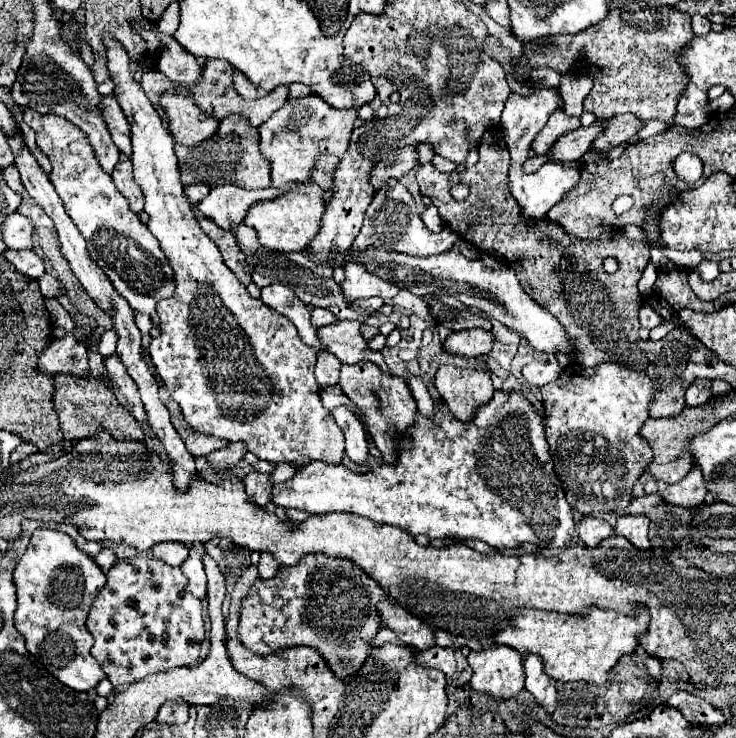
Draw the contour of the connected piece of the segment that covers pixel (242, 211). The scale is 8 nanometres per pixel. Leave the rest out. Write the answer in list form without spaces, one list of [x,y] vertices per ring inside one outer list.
[[[292,182],[282,188],[270,186],[270,188],[260,188],[260,190],[244,190],[234,184],[222,184],[222,186],[212,188],[210,194],[200,202],[200,212],[208,216],[210,220],[214,220],[220,228],[230,230],[232,224],[240,224],[244,220],[244,216],[254,204],[276,200],[288,194],[290,190],[294,190],[296,186],[300,184]]]

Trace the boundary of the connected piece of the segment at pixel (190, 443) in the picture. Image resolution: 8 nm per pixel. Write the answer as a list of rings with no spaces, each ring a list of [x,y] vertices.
[[[168,400],[166,406],[168,406],[168,410],[170,410],[174,428],[178,430],[178,434],[182,436],[186,448],[188,448],[194,456],[210,454],[210,452],[220,450],[229,444],[227,440],[218,440],[218,438],[214,438],[214,436],[200,434],[200,432],[196,432],[192,426],[188,426],[188,422],[184,420],[184,416],[182,416],[182,412],[180,412],[180,408],[178,408],[178,404],[176,404],[174,400]]]

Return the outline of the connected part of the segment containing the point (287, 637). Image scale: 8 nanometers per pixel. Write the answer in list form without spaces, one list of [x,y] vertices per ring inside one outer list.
[[[306,556],[302,564],[294,564],[290,568],[280,566],[280,572],[274,578],[254,582],[248,598],[242,602],[242,618],[238,630],[240,640],[248,650],[256,654],[270,654],[294,644],[316,646],[322,656],[326,656],[332,672],[336,672],[338,678],[348,680],[368,658],[368,648],[374,646],[372,638],[380,630],[376,610],[380,598],[388,598],[386,592],[382,592],[378,584],[370,580],[370,576],[358,572],[354,564],[346,564],[346,560],[328,560],[328,556]]]

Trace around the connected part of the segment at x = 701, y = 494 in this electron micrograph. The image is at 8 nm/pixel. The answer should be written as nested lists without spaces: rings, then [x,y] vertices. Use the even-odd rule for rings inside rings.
[[[700,466],[692,468],[686,478],[682,478],[682,482],[666,486],[664,490],[660,490],[662,496],[666,496],[666,500],[670,500],[676,506],[686,506],[686,508],[694,508],[698,504],[704,502],[706,498],[706,484],[704,484],[704,476]]]

